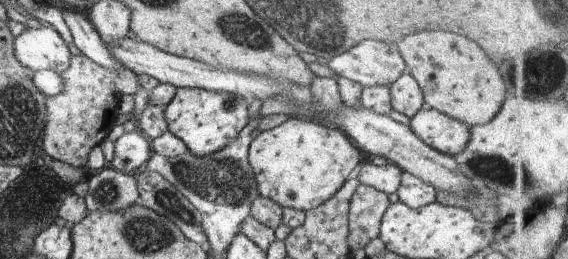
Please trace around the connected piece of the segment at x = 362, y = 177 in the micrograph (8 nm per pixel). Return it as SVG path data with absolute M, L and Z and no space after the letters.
M391 162L377 167L373 163L361 163L358 167L357 181L377 191L392 194L398 192L402 180L402 171Z

